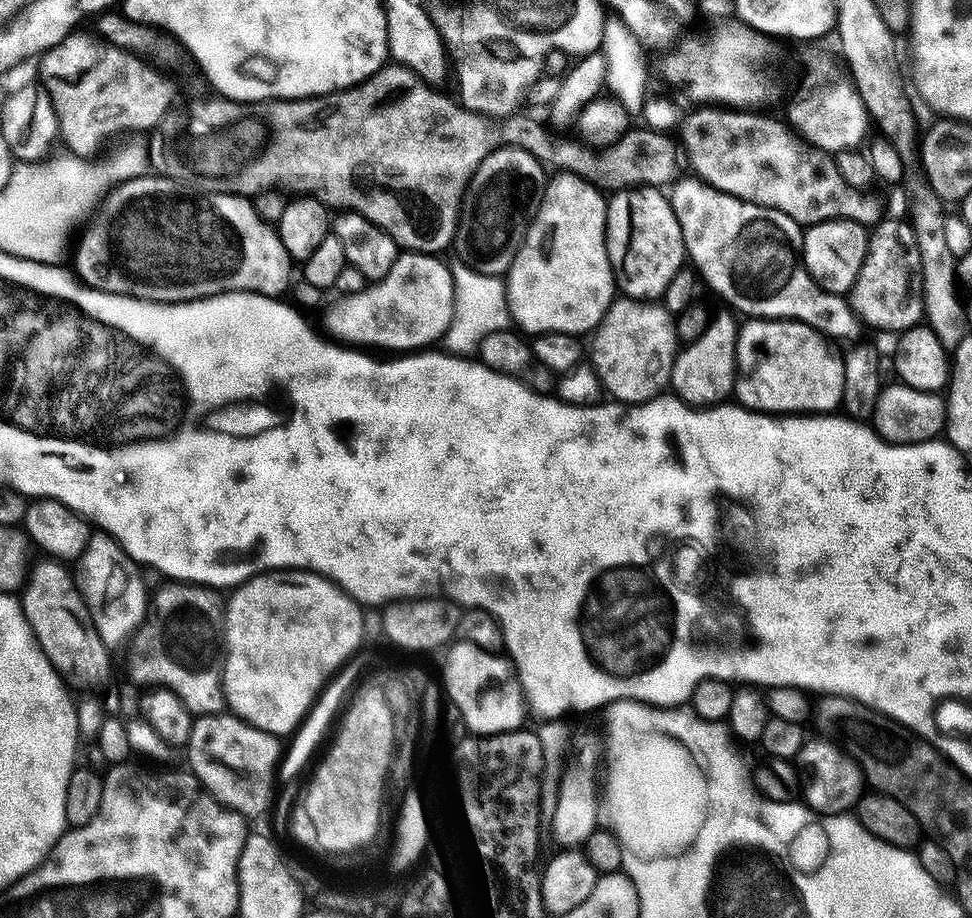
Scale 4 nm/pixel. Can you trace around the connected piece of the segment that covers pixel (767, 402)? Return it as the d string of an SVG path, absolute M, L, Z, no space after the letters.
M745 319L736 338L740 377L734 385L735 399L745 408L765 414L828 414L839 409L844 399L844 362L828 349L827 343L823 335L799 320Z

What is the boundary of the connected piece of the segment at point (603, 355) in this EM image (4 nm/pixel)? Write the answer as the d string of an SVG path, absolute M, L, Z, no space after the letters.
M617 298L606 310L590 339L590 363L605 393L613 401L642 404L661 395L669 387L678 337L673 317L664 306L648 300Z

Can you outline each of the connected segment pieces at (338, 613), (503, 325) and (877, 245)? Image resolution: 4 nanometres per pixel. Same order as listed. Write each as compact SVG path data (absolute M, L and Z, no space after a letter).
M269 570L251 576L227 597L222 679L227 707L240 719L277 738L295 733L317 703L320 687L364 640L361 605L326 577L307 570Z
M457 263L451 271L454 286L452 321L449 322L448 331L442 337L442 344L445 344L443 347L449 353L472 354L489 338L495 337L509 327L506 284L499 276L478 274L461 263Z
M881 219L880 223L871 229L861 269L858 270L851 292L846 296L852 311L865 325L868 323L872 328L884 328L891 320L900 324L904 316L912 312L911 276L914 276L914 248L910 241L913 239L913 231L905 221L903 224L900 220L888 219Z

